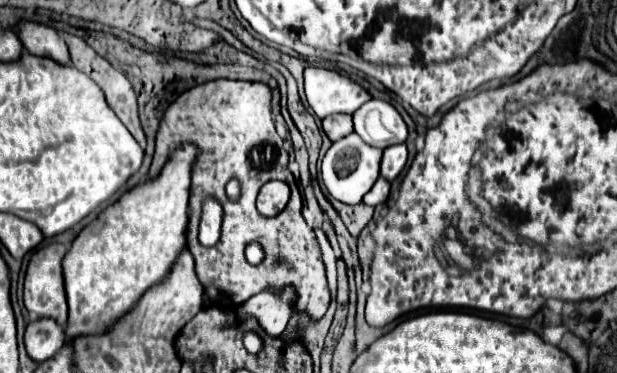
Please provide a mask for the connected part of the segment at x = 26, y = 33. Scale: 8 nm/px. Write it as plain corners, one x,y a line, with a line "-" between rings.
21,22
19,36
21,36
21,42
29,54
41,56
41,58
51,58
57,64
69,62
67,44
61,40
61,36
53,28
33,24
33,22

